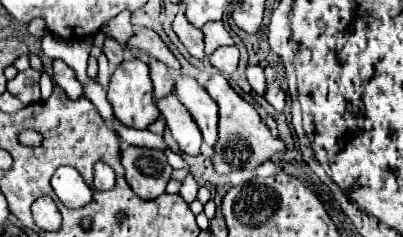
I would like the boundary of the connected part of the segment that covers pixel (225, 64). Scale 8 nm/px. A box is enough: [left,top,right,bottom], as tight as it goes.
[209,46,239,76]

